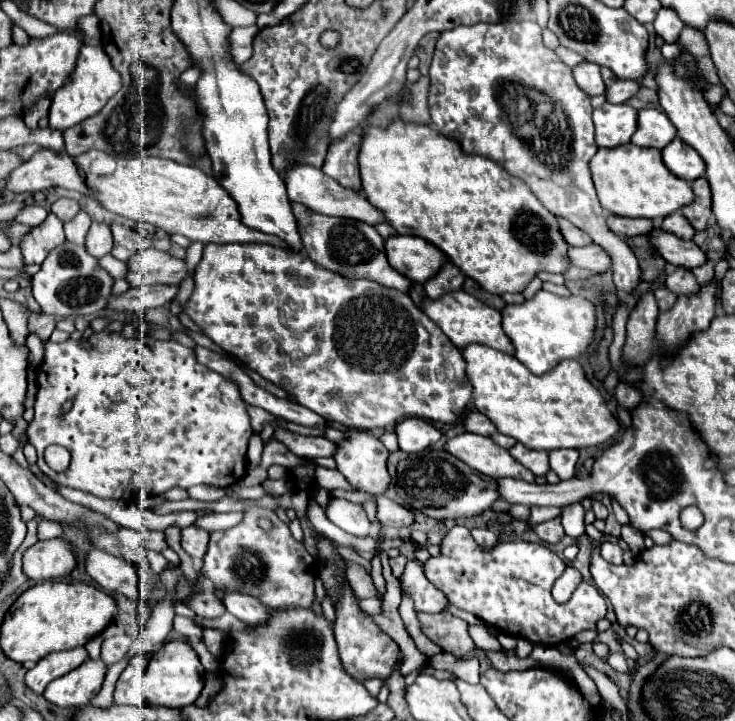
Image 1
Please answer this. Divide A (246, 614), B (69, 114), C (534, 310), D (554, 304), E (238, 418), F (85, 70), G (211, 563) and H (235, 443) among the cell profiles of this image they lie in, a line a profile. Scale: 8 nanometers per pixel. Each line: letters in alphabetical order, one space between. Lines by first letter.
A
B F
C D
E H
G

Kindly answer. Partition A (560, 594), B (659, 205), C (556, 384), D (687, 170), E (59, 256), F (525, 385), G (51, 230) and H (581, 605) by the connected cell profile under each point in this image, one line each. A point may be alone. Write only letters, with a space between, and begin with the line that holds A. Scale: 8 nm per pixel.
A
B
C F
D
E
G
H

